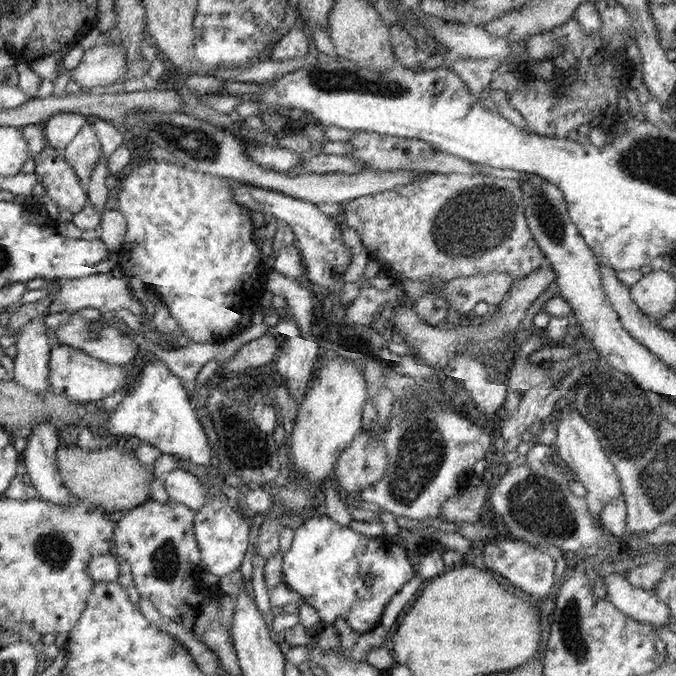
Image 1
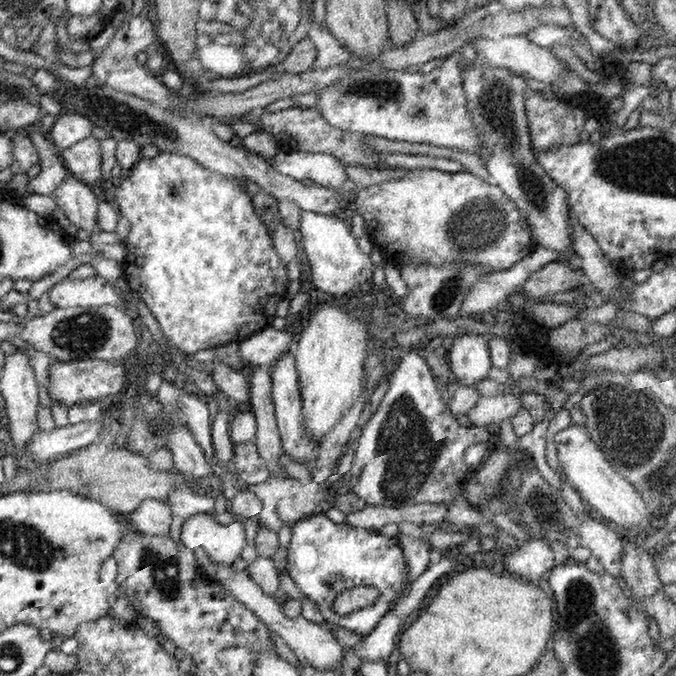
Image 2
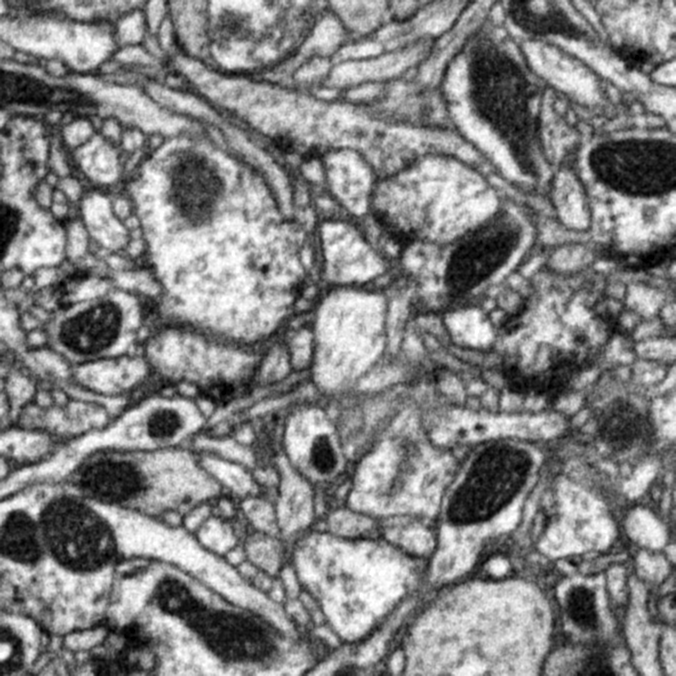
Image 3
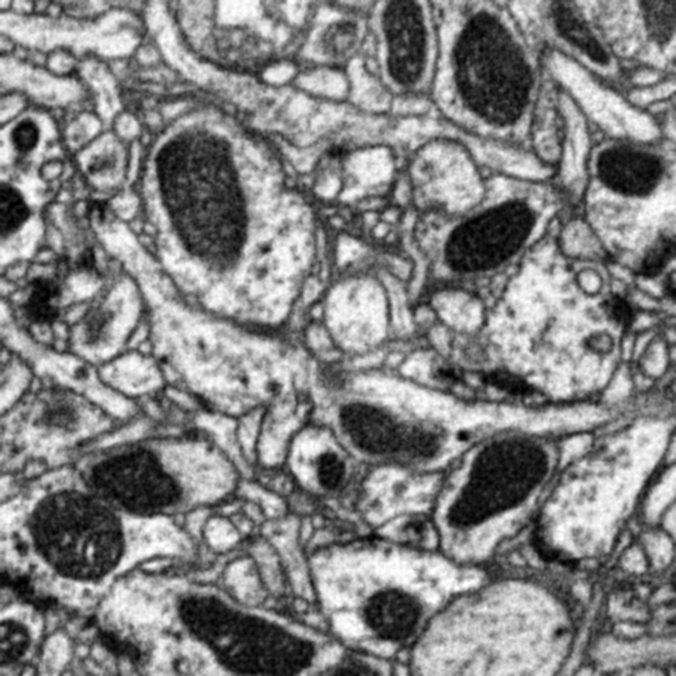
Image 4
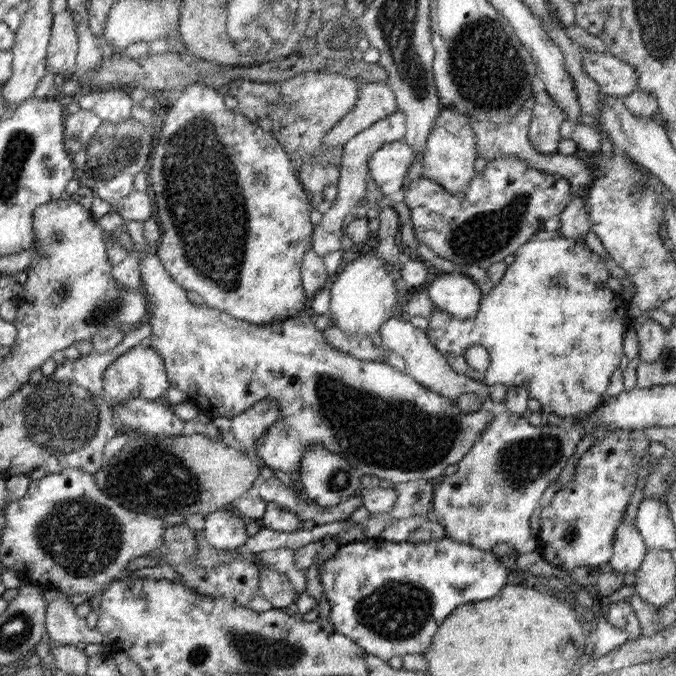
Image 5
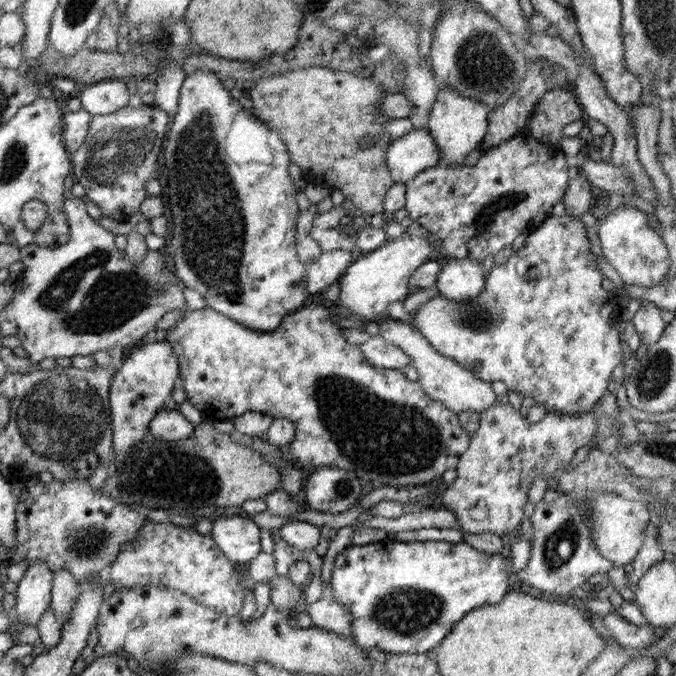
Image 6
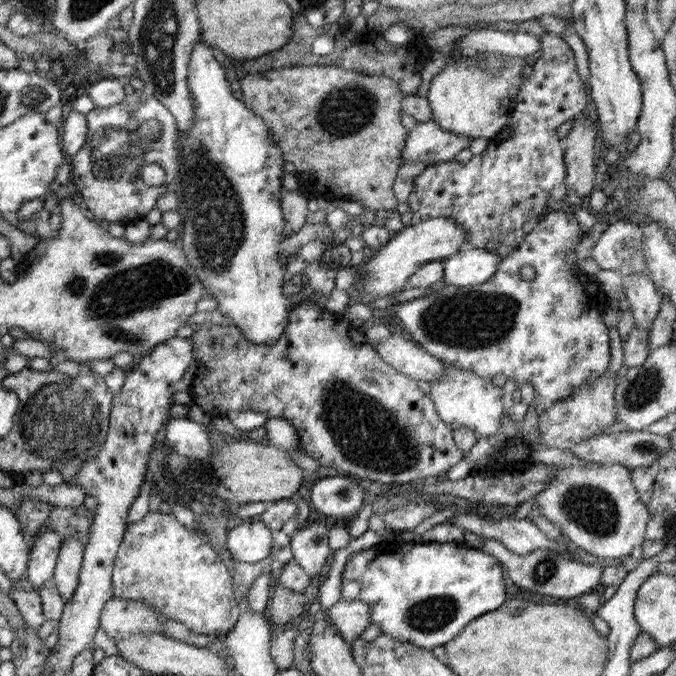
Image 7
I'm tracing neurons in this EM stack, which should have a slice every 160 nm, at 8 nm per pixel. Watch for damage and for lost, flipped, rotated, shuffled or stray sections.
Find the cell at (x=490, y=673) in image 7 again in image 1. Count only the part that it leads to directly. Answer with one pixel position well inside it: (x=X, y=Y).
(x=465, y=626)

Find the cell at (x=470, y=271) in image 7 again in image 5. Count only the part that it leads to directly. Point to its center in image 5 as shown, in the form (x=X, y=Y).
(x=459, y=296)

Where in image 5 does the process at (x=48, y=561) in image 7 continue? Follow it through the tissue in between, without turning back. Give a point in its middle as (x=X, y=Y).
(x=14, y=635)

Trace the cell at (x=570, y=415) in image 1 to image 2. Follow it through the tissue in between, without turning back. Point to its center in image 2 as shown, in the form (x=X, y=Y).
(x=594, y=478)

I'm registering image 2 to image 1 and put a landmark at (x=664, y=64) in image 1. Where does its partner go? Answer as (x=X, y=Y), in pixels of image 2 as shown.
(x=667, y=68)

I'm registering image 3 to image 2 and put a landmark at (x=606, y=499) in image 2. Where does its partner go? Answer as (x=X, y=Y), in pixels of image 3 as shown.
(x=599, y=501)

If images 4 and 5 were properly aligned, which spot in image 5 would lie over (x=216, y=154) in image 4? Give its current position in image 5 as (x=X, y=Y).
(x=216, y=154)

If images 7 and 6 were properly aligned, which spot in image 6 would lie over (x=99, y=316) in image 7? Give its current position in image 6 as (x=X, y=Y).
(x=99, y=316)

